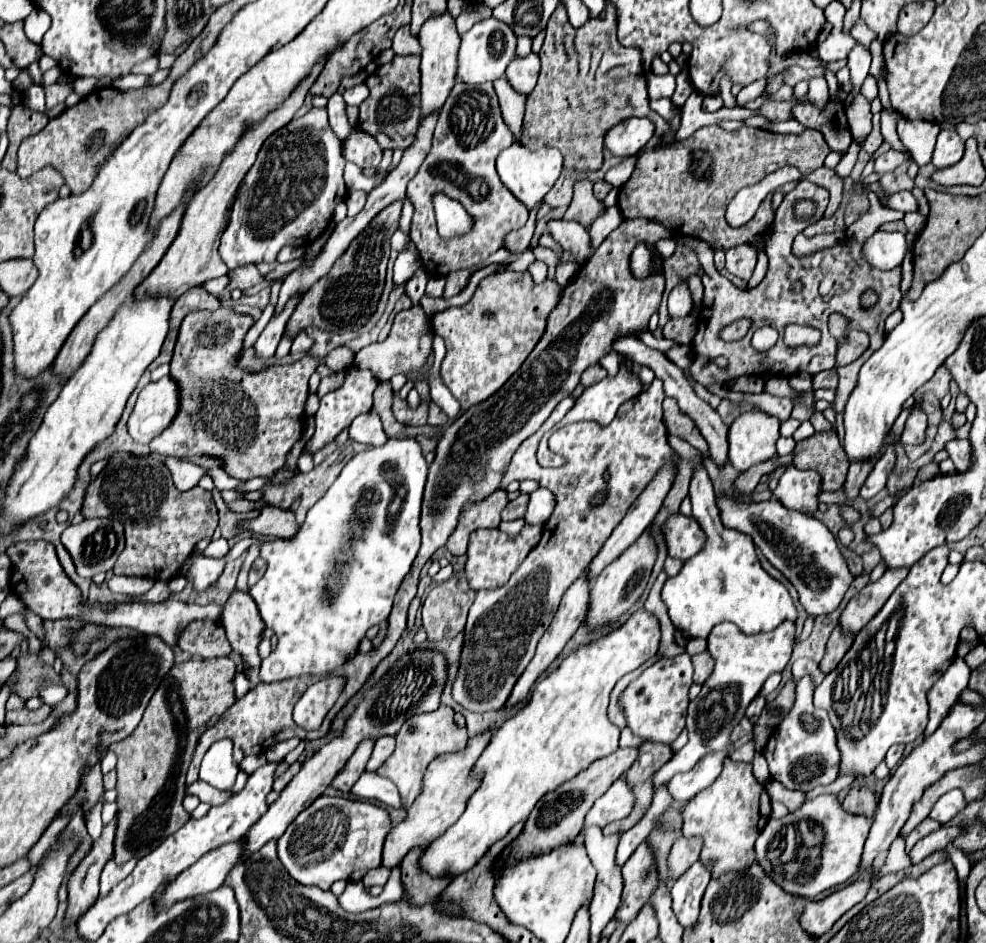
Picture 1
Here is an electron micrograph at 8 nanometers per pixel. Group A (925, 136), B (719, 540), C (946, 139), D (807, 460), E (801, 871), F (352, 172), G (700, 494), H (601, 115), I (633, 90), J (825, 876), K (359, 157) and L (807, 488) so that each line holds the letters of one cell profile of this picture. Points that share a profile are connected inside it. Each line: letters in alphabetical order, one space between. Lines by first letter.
A
B G
C
D
E J
F
H I
K
L

